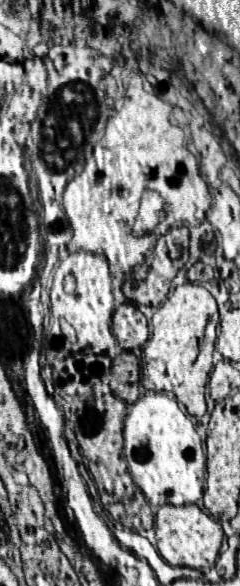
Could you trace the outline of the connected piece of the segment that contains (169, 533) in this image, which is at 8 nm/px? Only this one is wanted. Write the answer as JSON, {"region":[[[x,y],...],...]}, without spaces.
{"region":[[[163,504],[155,518],[155,534],[157,534],[157,550],[171,566],[189,566],[197,570],[215,564],[215,558],[223,542],[221,524],[195,504],[191,506]]]}

